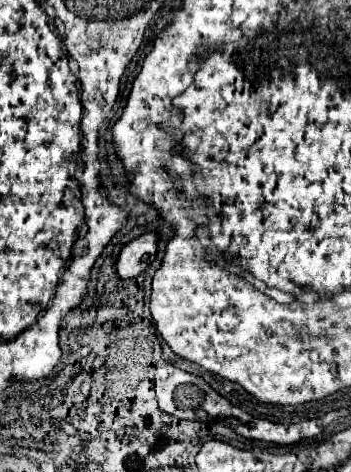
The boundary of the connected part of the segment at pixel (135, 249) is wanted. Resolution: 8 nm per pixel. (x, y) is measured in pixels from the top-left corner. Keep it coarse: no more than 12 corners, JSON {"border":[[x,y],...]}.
{"border":[[145,233],[117,257],[121,279],[137,277],[155,259],[157,233]]}

